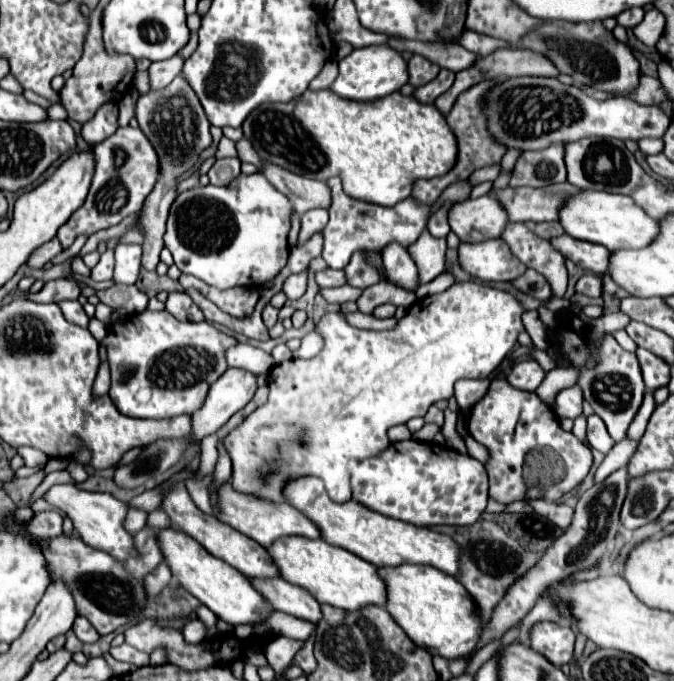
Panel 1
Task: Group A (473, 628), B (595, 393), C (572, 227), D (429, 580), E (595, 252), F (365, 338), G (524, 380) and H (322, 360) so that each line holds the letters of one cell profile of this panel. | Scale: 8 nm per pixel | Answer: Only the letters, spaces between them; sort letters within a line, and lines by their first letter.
A D
B
C
E
F H
G

